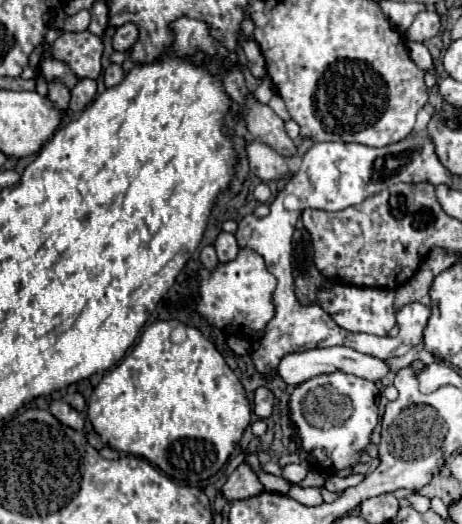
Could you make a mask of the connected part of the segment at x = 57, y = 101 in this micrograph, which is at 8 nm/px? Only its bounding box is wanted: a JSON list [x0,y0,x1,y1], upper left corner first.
[48,81,70,111]

